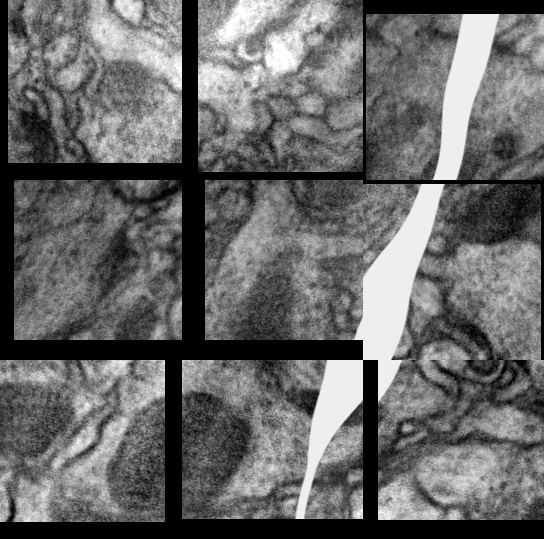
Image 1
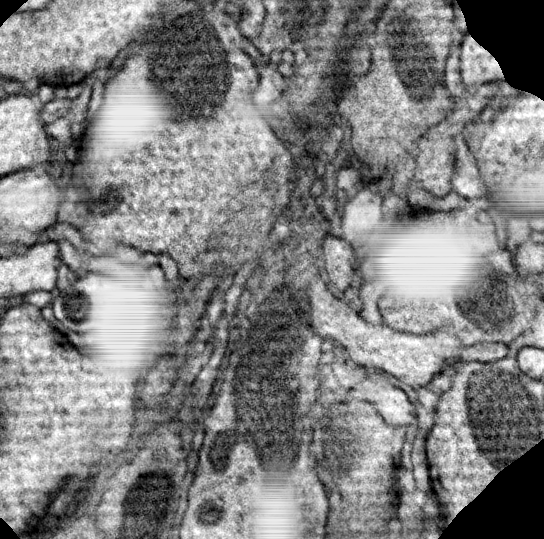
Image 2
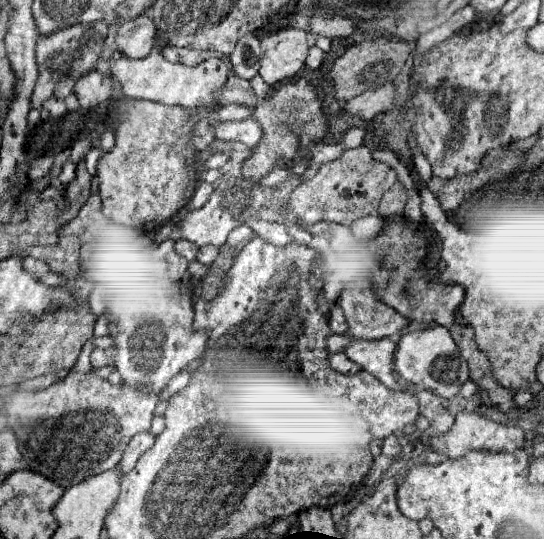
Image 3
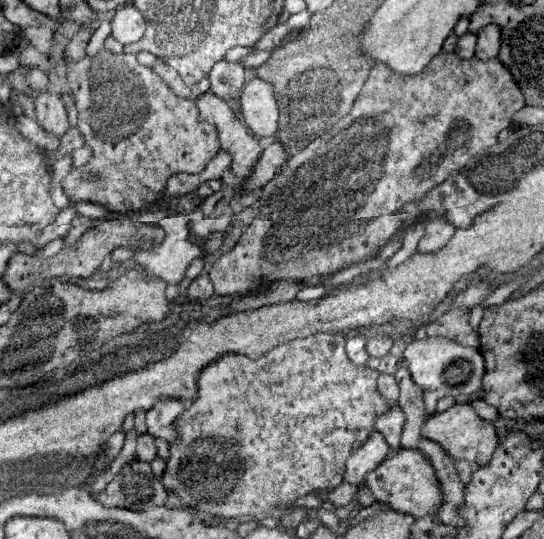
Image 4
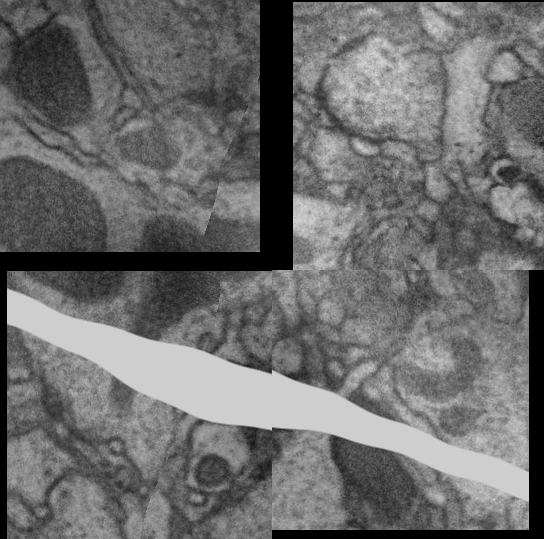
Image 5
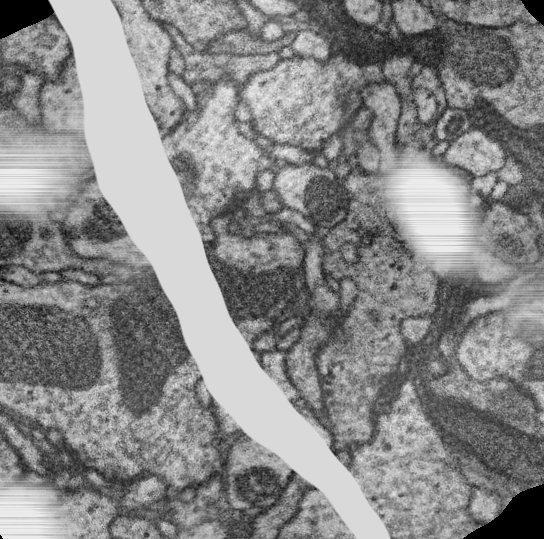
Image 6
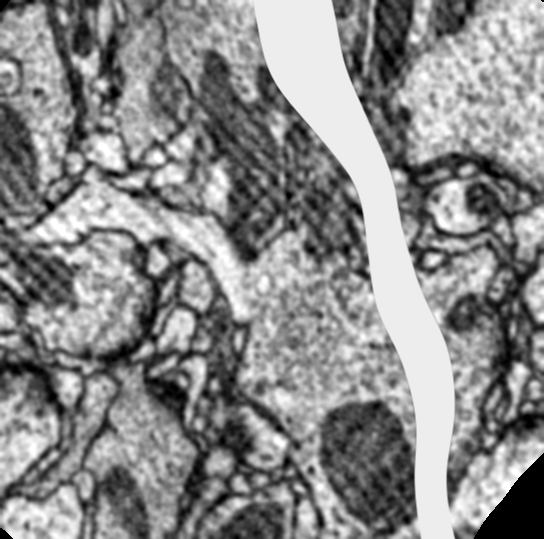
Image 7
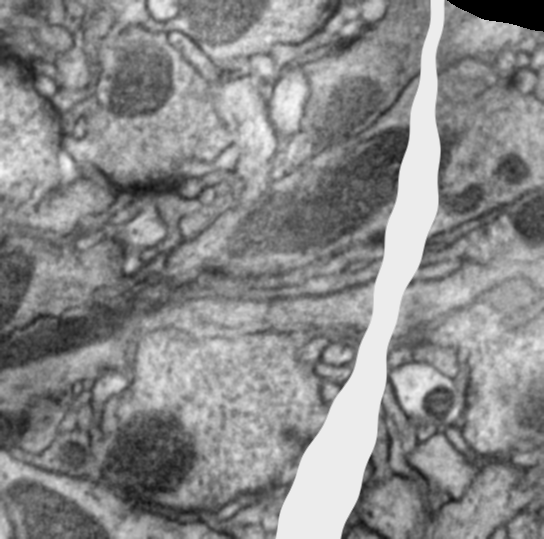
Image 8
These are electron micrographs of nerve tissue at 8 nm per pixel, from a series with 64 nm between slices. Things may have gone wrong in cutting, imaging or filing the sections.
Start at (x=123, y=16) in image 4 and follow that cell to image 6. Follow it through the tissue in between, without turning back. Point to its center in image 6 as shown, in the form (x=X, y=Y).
(x=411, y=17)

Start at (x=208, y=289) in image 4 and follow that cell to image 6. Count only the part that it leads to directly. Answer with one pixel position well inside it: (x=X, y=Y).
(x=268, y=202)

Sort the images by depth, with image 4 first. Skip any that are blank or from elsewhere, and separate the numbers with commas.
4, 8, 2, 7, 1, 5, 3, 6

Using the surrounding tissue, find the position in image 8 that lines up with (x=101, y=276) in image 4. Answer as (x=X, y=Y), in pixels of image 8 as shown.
(x=69, y=244)

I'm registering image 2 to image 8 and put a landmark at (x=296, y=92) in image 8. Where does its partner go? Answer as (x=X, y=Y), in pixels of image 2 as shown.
(x=388, y=406)

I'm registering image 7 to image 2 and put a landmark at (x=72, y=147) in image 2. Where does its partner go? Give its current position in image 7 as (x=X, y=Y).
(x=510, y=357)

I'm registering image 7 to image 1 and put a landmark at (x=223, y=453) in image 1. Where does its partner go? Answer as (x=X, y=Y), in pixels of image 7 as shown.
(x=391, y=436)

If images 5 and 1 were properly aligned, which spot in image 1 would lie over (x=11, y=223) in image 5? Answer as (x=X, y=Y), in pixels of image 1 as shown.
(x=191, y=491)

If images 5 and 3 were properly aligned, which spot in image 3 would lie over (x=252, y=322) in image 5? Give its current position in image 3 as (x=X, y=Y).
(x=352, y=331)

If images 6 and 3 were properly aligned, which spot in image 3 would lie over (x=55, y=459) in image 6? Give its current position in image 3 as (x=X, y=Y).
(x=317, y=526)

